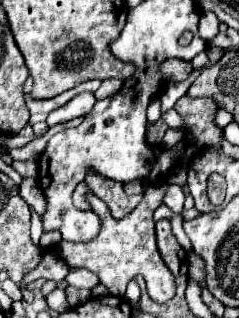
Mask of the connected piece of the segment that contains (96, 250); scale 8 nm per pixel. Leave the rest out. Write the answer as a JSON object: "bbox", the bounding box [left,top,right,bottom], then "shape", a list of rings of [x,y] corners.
{"bbox":[57,184,175,302],"shape":[[[165,184],[149,186],[149,190],[145,190],[145,198],[139,202],[139,206],[119,220],[111,216],[111,210],[103,200],[99,200],[95,194],[87,194],[87,198],[85,198],[87,204],[103,220],[105,236],[99,236],[97,240],[89,243],[61,240],[57,248],[58,254],[71,266],[83,266],[83,268],[91,270],[93,274],[97,274],[99,280],[111,290],[112,295],[124,296],[127,282],[131,278],[135,278],[137,274],[141,274],[147,282],[149,296],[155,302],[171,300],[175,294],[175,280],[173,280],[171,270],[165,266],[165,262],[159,256],[159,250],[155,244],[155,222],[153,222],[153,212],[161,204],[163,194],[165,194]]]}

